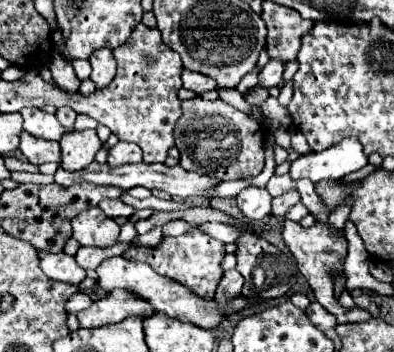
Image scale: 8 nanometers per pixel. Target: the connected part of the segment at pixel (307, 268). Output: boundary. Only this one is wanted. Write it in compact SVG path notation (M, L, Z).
M345 198L335 210L333 214L329 216L329 222L327 224L313 224L311 228L303 228L301 224L297 222L291 222L291 220L285 220L283 224L283 242L287 246L287 250L291 252L293 260L297 262L297 268L299 272L309 280L309 286L317 298L317 302L327 308L339 324L347 324L347 322L365 322L365 320L371 320L373 316L367 312L367 310L361 310L361 308L353 308L353 310L345 310L343 306L337 304L337 300L333 298L333 270L339 270L343 272L343 258L347 256L347 240L345 238L337 238L331 234L331 228L343 228L343 224L347 222L349 218L349 212L353 208L353 198Z

